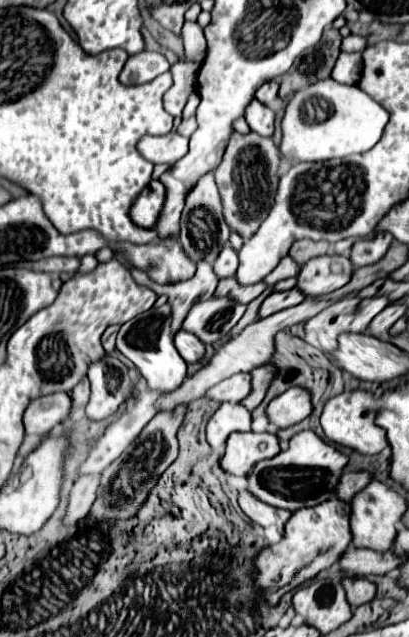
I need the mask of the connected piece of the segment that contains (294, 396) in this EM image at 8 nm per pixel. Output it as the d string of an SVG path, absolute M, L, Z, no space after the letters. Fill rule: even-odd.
M305 387L287 389L283 395L275 397L267 407L269 421L281 429L303 421L311 413L313 413L311 393Z

